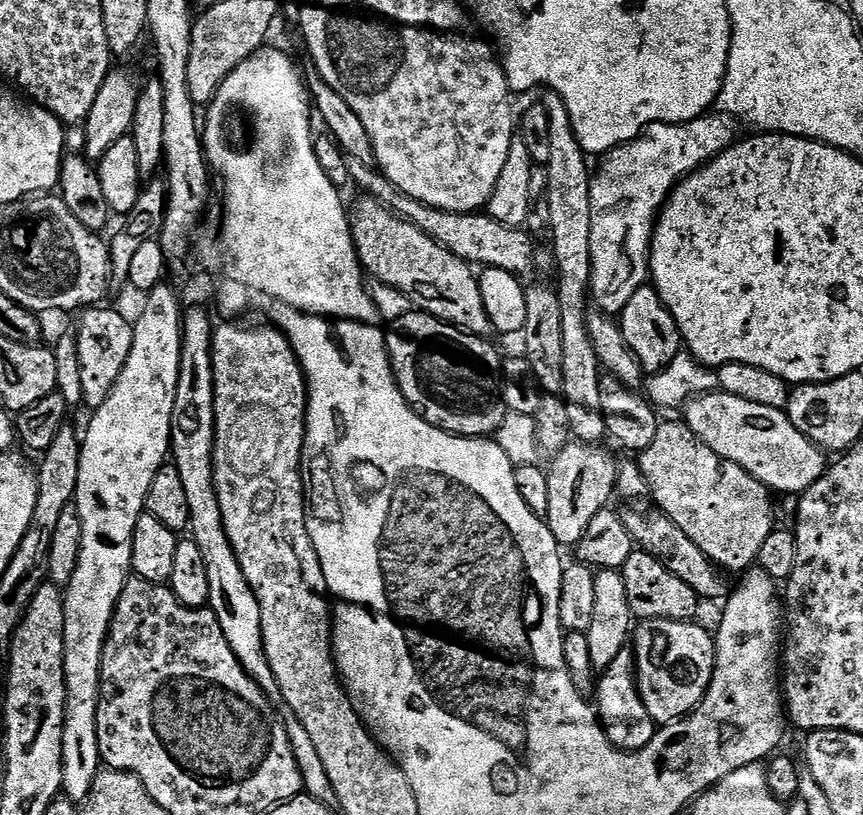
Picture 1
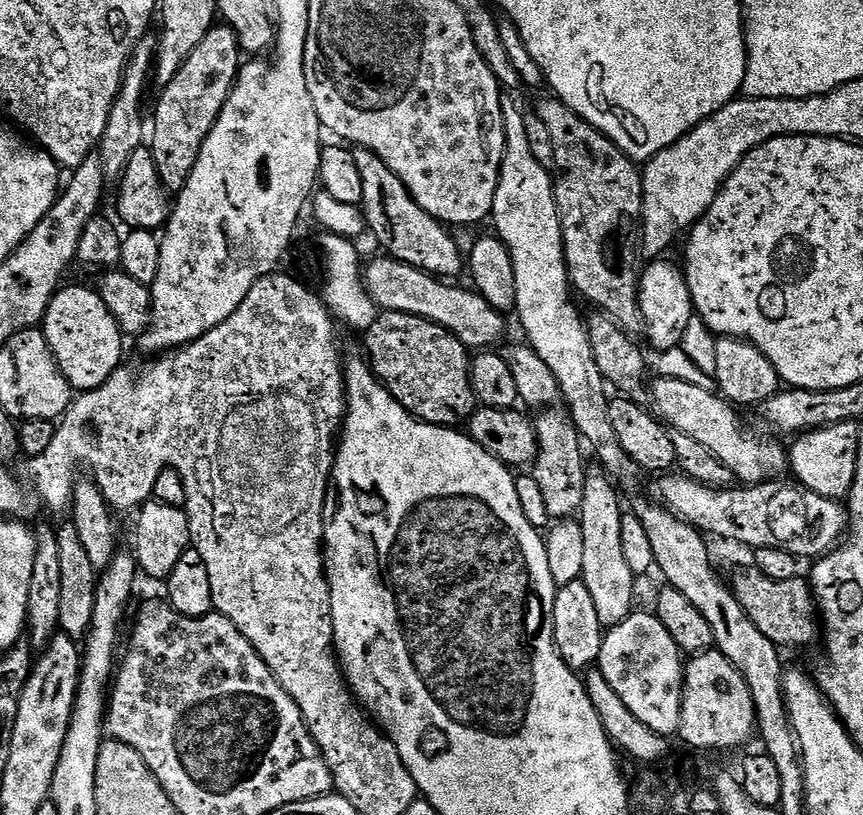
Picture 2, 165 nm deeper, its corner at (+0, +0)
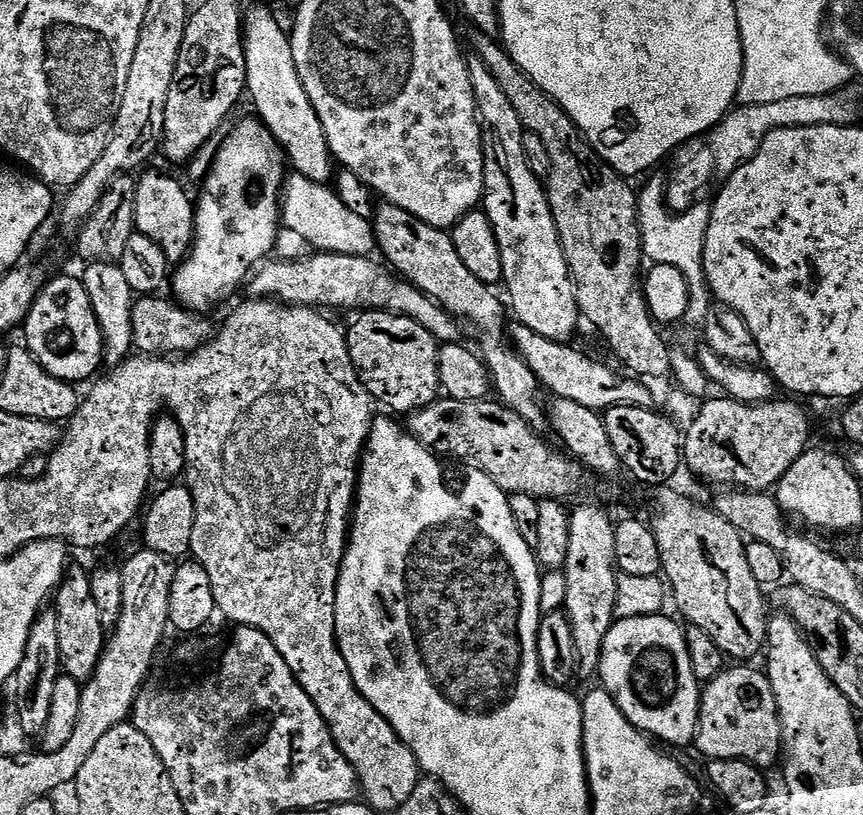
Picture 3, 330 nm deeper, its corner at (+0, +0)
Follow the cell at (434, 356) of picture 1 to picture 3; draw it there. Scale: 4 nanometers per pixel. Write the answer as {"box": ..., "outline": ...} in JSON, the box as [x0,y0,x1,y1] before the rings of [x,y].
{"box":[347,310,442,414],"outline":[[[364,310],[347,329],[350,354],[360,372],[360,382],[374,401],[396,412],[411,414],[435,404],[442,387],[439,372],[441,345],[418,322],[395,312]]]}

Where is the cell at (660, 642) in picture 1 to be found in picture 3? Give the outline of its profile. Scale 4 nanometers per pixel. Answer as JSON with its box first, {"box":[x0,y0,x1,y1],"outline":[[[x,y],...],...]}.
{"box":[694,666,782,770],"outline":[[[752,666],[725,667],[714,679],[705,683],[700,697],[700,726],[694,748],[713,760],[745,760],[761,770],[781,759],[782,727],[780,710],[767,675]]]}

